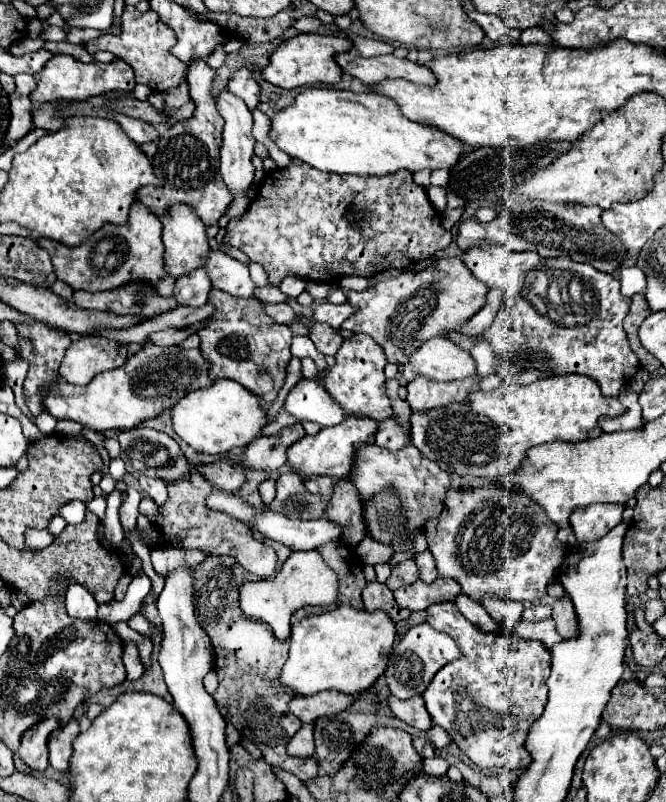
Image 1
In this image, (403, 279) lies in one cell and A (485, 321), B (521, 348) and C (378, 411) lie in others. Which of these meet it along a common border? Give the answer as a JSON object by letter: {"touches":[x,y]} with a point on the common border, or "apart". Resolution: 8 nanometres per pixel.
{"A":{"touches":[477,311]},"B":{"touches":[472,273]},"C":{"touches":[375,342]}}

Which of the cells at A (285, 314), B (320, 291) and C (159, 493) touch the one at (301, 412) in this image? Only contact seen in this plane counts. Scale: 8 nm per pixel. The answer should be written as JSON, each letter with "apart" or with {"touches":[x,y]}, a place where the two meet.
{"A":"apart","B":"apart","C":"apart"}

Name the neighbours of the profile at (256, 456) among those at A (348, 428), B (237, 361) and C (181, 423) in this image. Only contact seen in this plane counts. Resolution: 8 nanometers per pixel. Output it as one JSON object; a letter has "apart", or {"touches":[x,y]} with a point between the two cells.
{"A":{"touches":[292,444]},"B":"apart","C":{"touches":[250,442]}}

